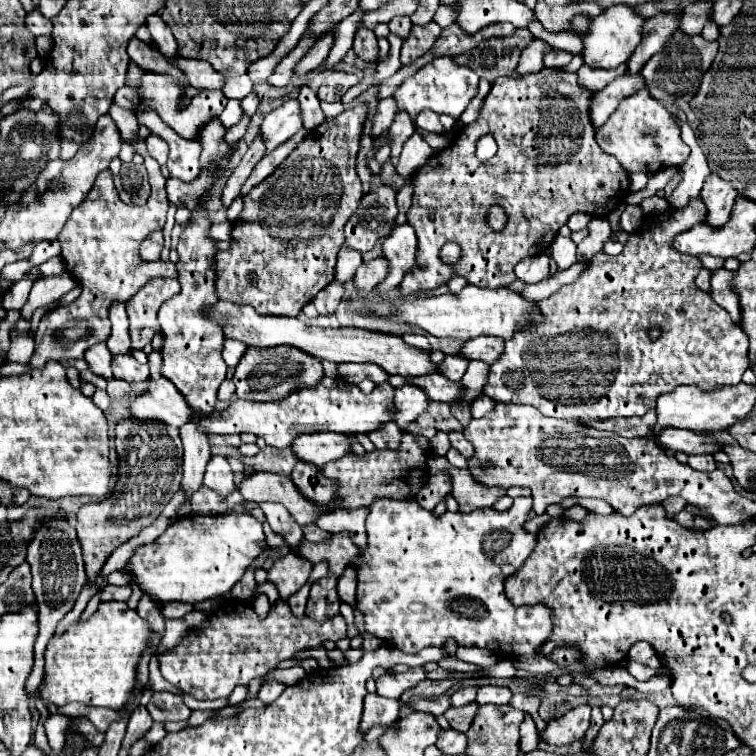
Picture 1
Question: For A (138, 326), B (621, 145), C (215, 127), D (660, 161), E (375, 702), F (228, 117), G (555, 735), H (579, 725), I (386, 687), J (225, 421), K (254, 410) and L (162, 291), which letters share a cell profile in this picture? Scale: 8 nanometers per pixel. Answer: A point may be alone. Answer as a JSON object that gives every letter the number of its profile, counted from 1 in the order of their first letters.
{"A":1,"B":2,"C":3,"D":2,"E":4,"F":5,"G":6,"H":6,"I":7,"J":8,"K":8,"L":1}

